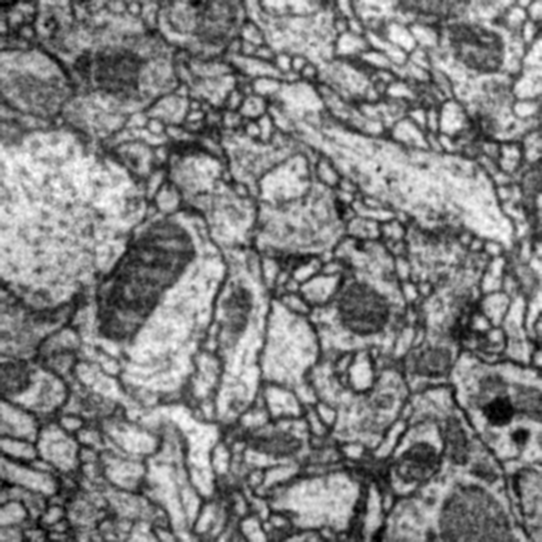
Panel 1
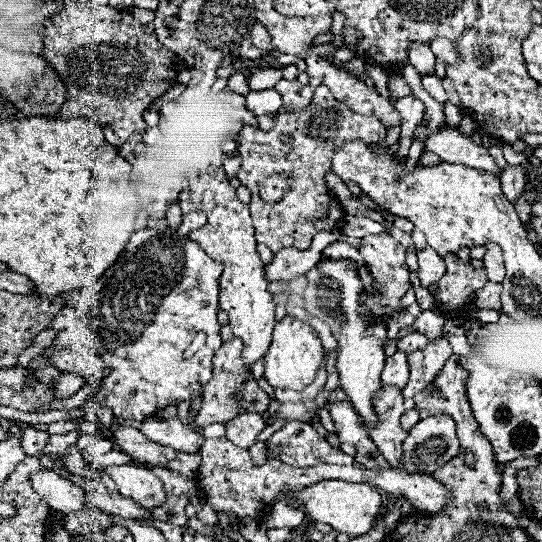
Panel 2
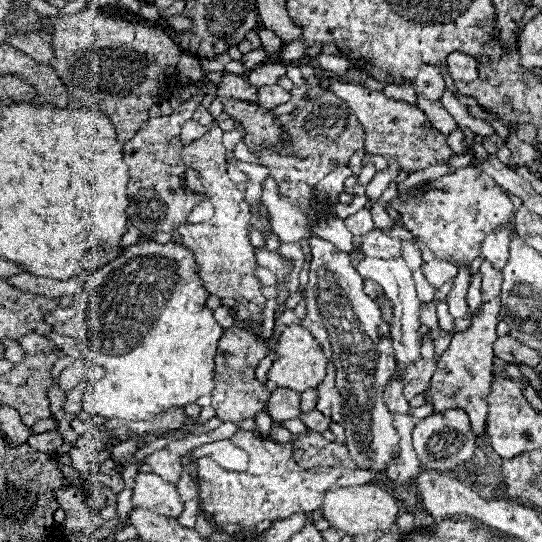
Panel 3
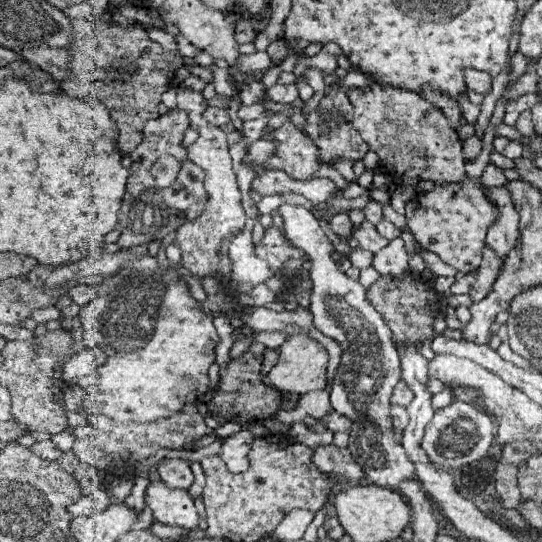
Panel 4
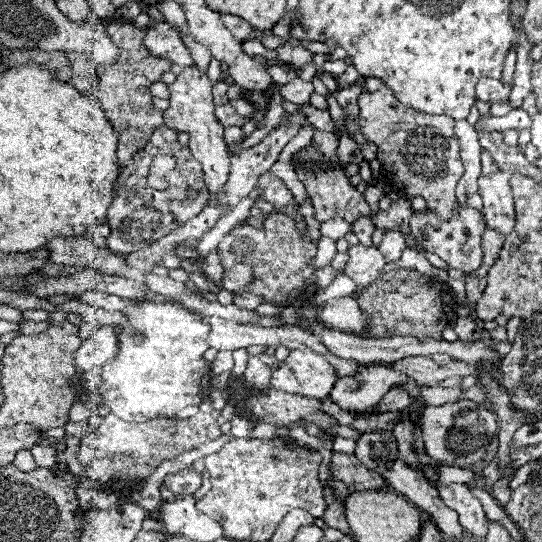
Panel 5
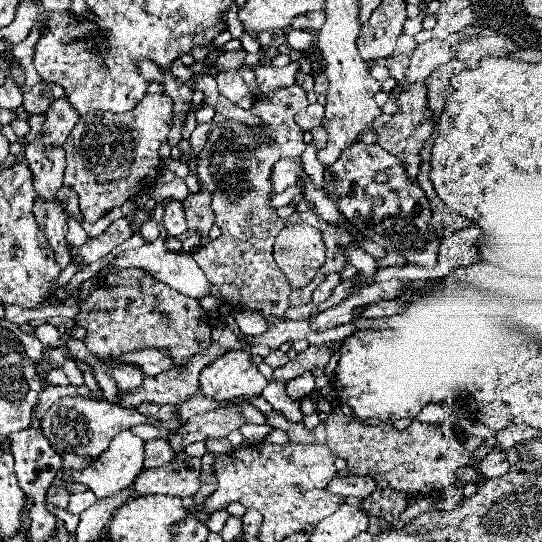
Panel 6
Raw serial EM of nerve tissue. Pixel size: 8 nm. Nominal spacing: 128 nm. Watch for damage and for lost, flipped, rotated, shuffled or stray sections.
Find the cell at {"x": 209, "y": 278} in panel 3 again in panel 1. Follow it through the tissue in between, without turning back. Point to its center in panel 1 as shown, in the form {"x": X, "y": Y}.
{"x": 242, "y": 306}

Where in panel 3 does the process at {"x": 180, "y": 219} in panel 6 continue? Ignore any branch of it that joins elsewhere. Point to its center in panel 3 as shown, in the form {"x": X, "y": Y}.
{"x": 376, "y": 244}

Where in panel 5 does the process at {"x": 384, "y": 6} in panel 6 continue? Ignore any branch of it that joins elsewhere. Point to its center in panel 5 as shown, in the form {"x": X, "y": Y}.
{"x": 165, "y": 42}

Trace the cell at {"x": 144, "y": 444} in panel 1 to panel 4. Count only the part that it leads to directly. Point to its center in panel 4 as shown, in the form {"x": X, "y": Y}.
{"x": 177, "y": 474}

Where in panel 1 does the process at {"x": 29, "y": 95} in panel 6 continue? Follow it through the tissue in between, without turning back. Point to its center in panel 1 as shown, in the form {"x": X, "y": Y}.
{"x": 428, "y": 36}

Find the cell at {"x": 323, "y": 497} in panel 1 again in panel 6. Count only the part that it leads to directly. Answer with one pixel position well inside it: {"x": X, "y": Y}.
{"x": 141, "y": 526}

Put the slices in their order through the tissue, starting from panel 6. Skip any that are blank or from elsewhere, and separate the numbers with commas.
6, 5, 4, 3, 2, 1

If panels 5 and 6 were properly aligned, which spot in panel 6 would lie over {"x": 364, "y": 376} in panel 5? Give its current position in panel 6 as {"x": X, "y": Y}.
{"x": 177, "y": 376}

